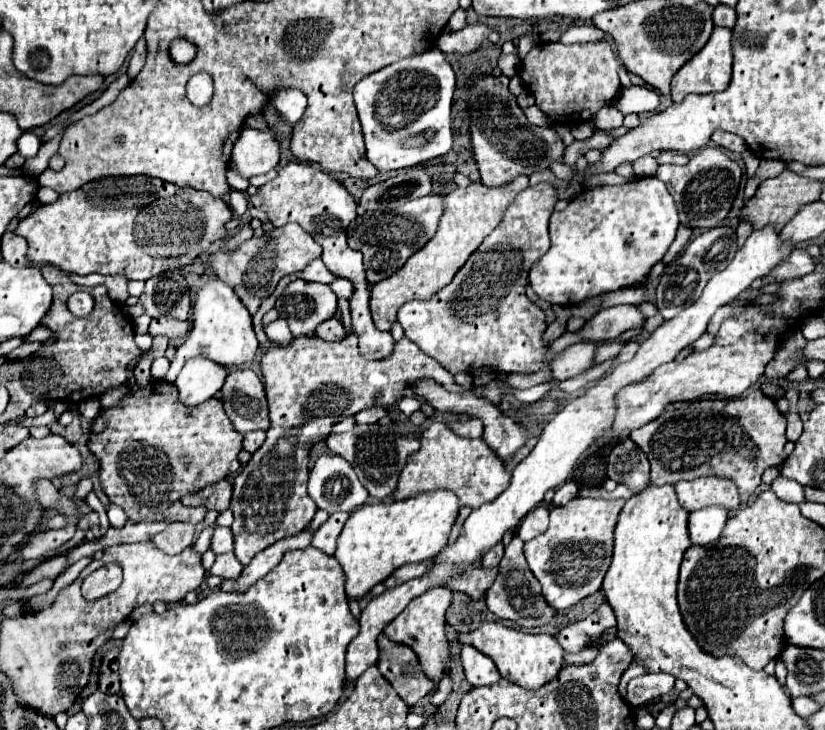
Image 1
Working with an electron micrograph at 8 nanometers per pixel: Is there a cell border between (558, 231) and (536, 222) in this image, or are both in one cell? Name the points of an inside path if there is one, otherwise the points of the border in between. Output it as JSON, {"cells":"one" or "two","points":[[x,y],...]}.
{"cells":"two","points":[[528,284],[528,274],[531,270],[531,267],[550,249],[548,224],[551,213],[554,210]]}

